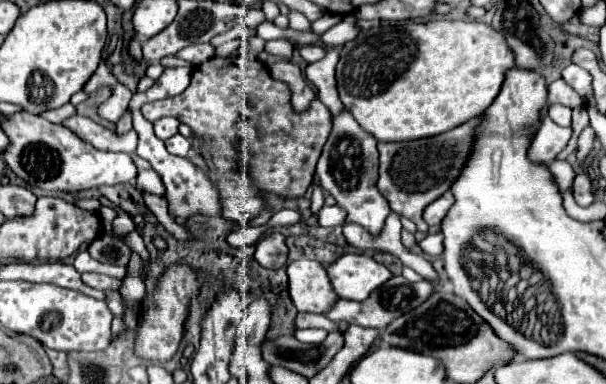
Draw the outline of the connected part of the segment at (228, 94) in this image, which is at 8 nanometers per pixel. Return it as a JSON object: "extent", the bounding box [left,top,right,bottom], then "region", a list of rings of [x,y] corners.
{"extent":[141,56,331,198],"region":[[[227,56],[227,58],[209,58],[207,62],[195,66],[193,70],[193,76],[191,76],[191,84],[185,88],[183,94],[179,96],[169,96],[169,98],[163,98],[163,100],[157,100],[157,102],[149,102],[149,104],[143,104],[141,106],[141,114],[149,120],[149,122],[155,122],[163,116],[173,116],[177,118],[179,122],[187,124],[195,134],[199,136],[209,136],[209,138],[219,138],[219,136],[225,136],[233,130],[233,126],[237,124],[237,118],[239,118],[239,110],[243,106],[243,100],[247,94],[255,94],[259,102],[265,102],[267,106],[267,116],[261,120],[261,132],[263,136],[259,138],[259,148],[261,152],[253,158],[253,170],[251,170],[251,176],[257,180],[259,188],[263,192],[271,192],[271,194],[277,194],[277,196],[285,196],[285,198],[301,198],[305,194],[305,190],[311,186],[313,182],[313,174],[315,174],[315,164],[317,164],[317,158],[321,154],[321,148],[329,136],[329,130],[331,130],[331,112],[327,110],[327,106],[315,98],[309,106],[309,110],[305,110],[303,114],[297,114],[293,112],[291,108],[291,90],[285,82],[281,80],[275,80],[271,78],[271,74],[267,72],[267,66],[259,60],[251,60],[247,56]]]}

